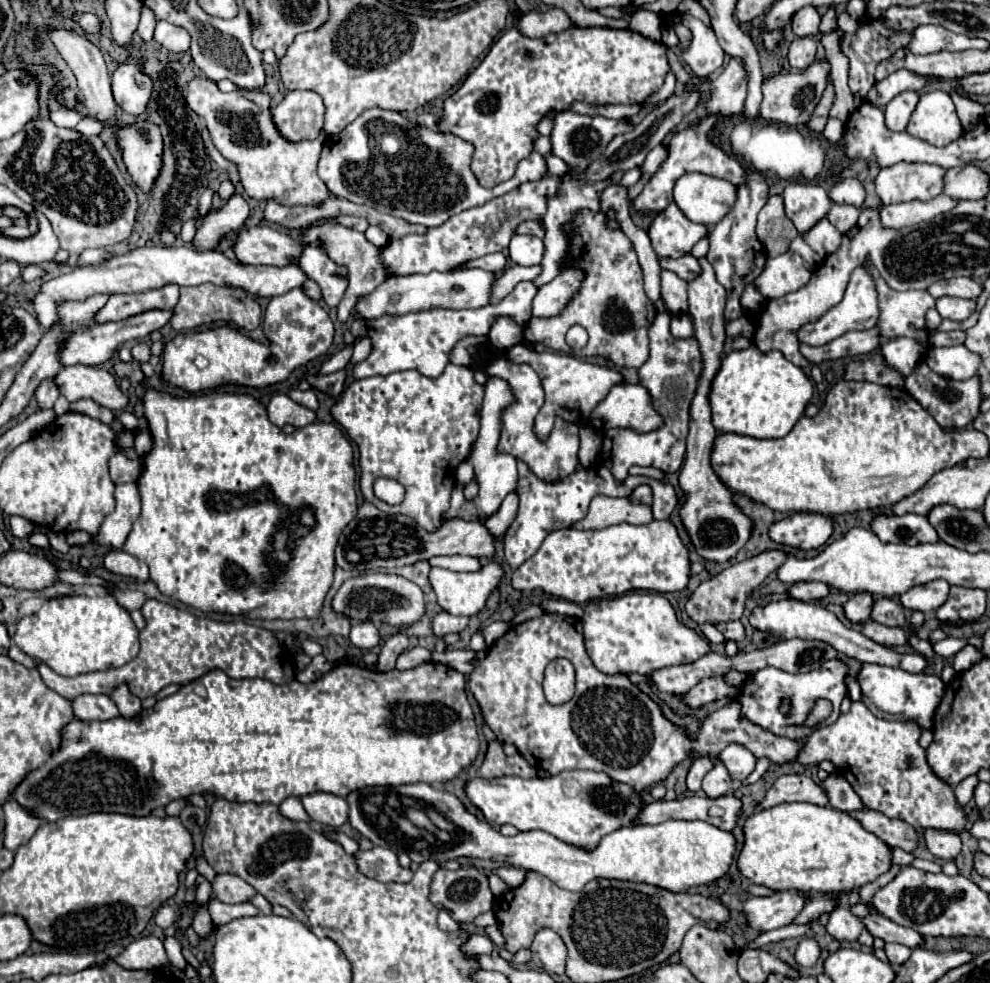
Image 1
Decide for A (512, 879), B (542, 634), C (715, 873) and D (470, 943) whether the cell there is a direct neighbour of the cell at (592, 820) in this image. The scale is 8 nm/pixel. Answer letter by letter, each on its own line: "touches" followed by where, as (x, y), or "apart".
A: apart
B: touches (600, 771)
C: touches (572, 844)
D: apart

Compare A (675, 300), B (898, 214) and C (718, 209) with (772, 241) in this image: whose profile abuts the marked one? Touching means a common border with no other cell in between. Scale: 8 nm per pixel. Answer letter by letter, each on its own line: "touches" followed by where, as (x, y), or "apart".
A: apart
B: apart
C: apart

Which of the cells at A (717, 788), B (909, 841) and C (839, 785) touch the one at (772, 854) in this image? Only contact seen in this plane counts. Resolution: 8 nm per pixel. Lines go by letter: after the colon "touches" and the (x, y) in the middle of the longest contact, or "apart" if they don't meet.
A: apart
B: touches (869, 830)
C: touches (837, 808)

